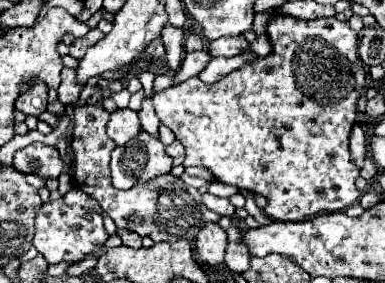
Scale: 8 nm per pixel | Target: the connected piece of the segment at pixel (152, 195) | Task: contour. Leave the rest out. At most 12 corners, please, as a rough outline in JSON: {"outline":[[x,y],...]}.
{"outline":[[102,101],[74,108],[73,181],[119,229],[193,241],[221,215],[167,173],[121,191]]}

